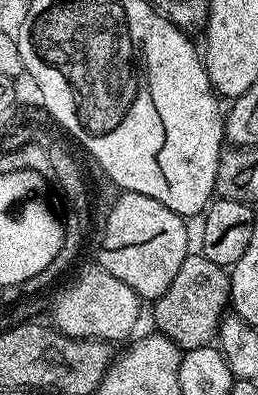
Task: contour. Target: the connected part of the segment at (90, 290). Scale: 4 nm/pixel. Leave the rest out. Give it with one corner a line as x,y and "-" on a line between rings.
91,265
71,287
64,288
55,297
52,323
69,339
129,340
130,330
138,323
138,306
138,294
128,289
120,277
112,277
102,267

